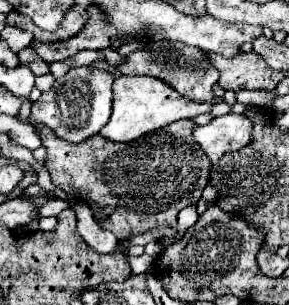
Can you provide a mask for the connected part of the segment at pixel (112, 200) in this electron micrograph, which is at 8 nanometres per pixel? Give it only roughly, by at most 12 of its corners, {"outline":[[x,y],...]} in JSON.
{"outline":[[193,120],[133,142],[41,130],[51,180],[119,240],[177,234],[211,162]]}

